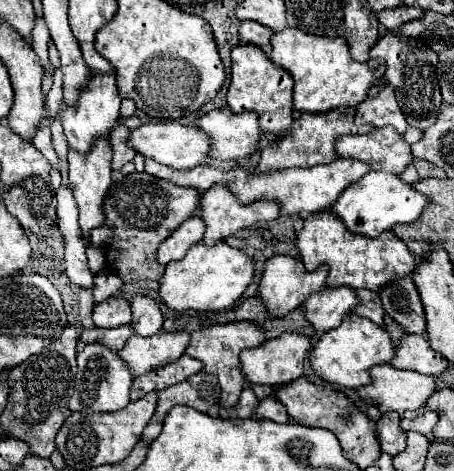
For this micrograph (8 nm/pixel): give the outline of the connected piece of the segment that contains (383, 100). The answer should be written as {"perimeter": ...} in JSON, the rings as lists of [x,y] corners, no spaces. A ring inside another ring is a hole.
{"perimeter":[[[388,84],[378,92],[378,96],[366,98],[356,108],[358,108],[358,114],[356,114],[358,124],[372,124],[376,128],[394,126],[400,134],[404,134],[408,128],[406,116],[402,114],[402,110],[396,102],[392,86],[388,86]]]}

